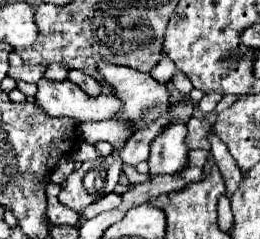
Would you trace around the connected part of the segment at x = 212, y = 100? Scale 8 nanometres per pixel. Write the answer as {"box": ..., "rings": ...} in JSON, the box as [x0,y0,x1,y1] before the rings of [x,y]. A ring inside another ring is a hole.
{"box":[198,91,224,113],"rings":[[[216,91],[206,93],[206,95],[202,97],[202,101],[198,103],[198,109],[200,109],[202,113],[212,113],[212,111],[216,109],[216,105],[220,103],[222,97],[224,97],[224,93],[216,93]]]}

